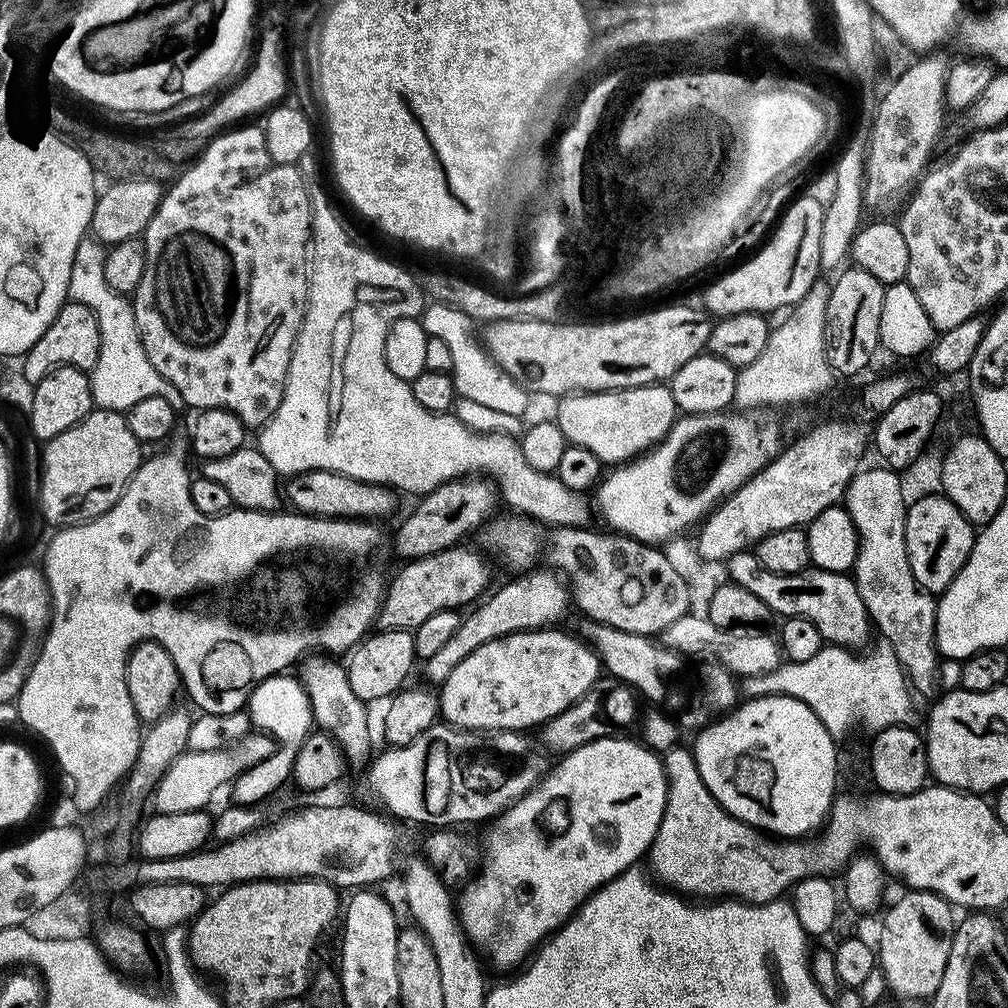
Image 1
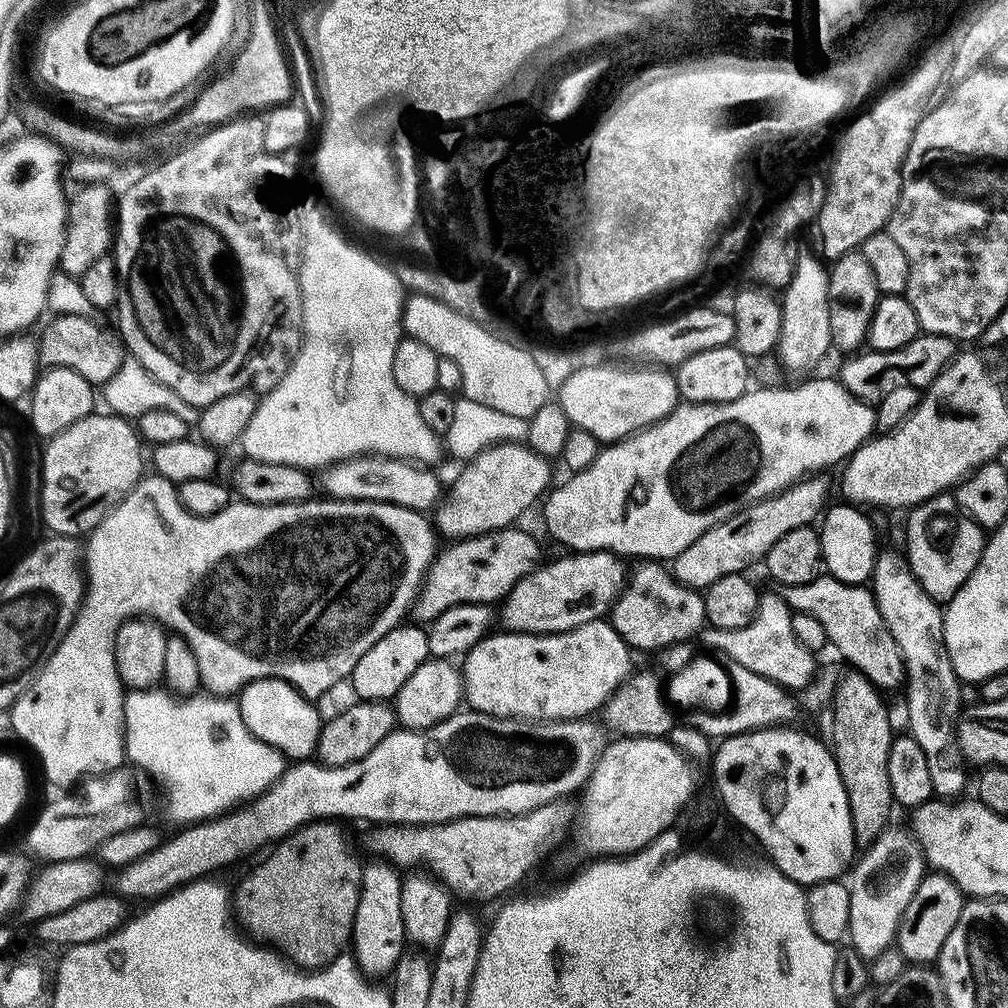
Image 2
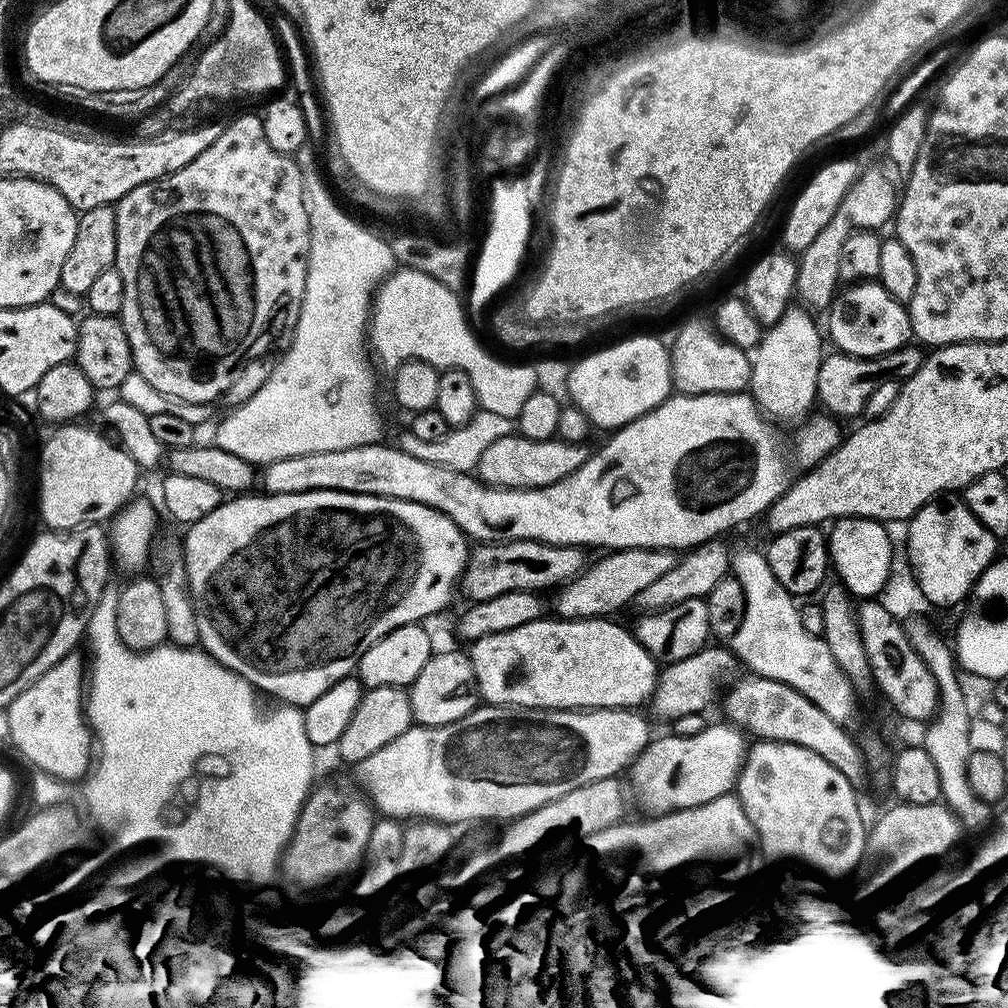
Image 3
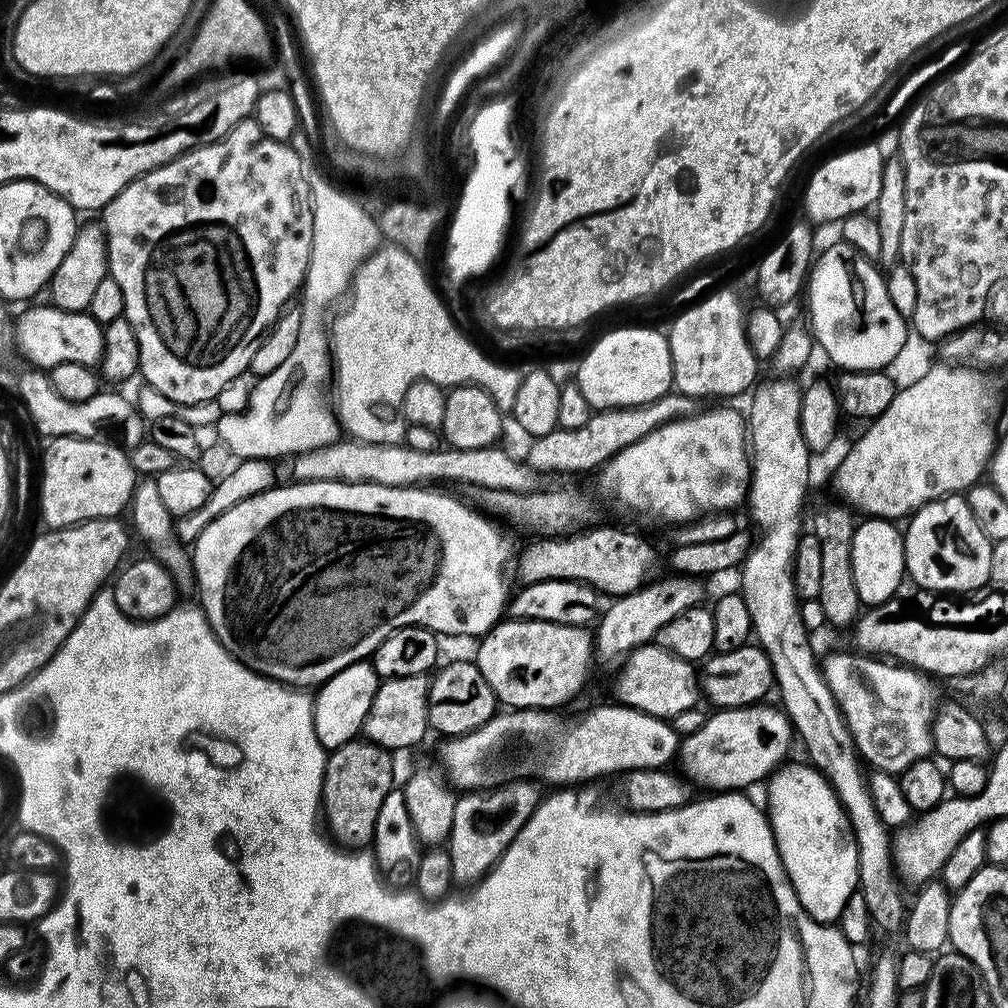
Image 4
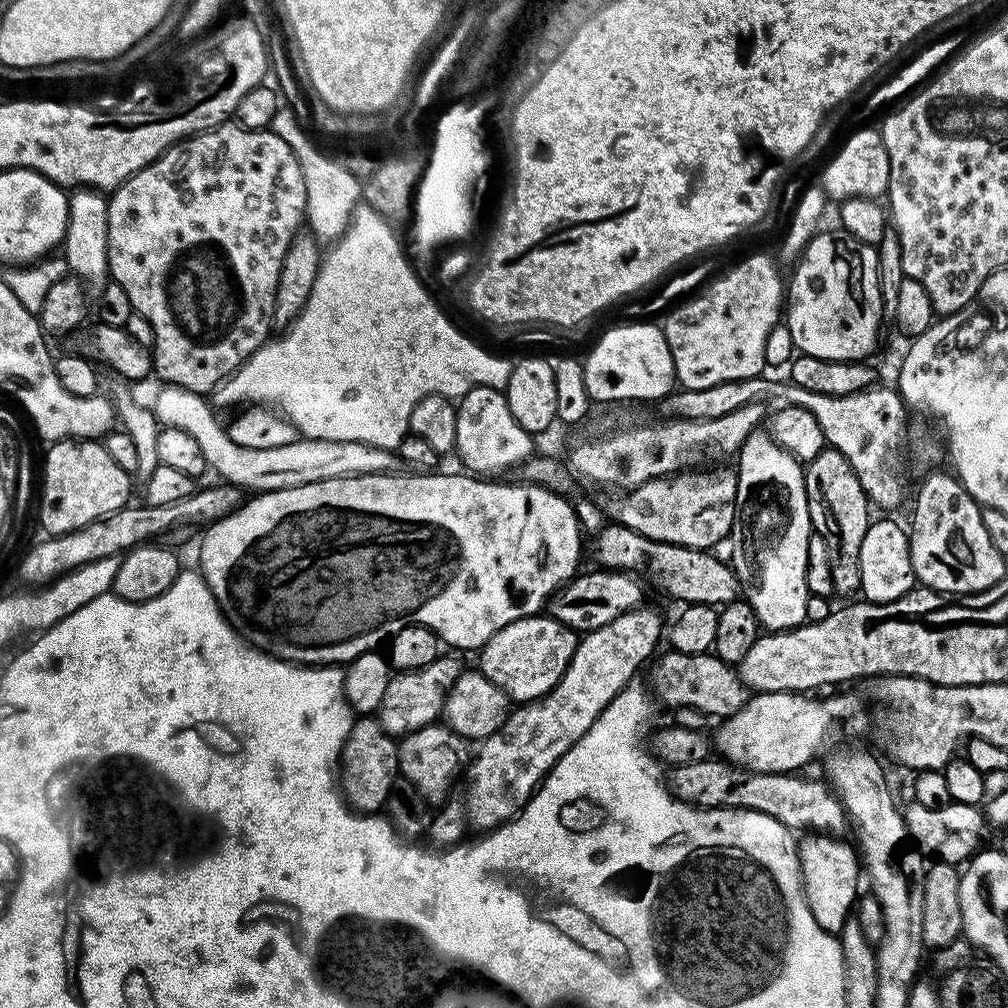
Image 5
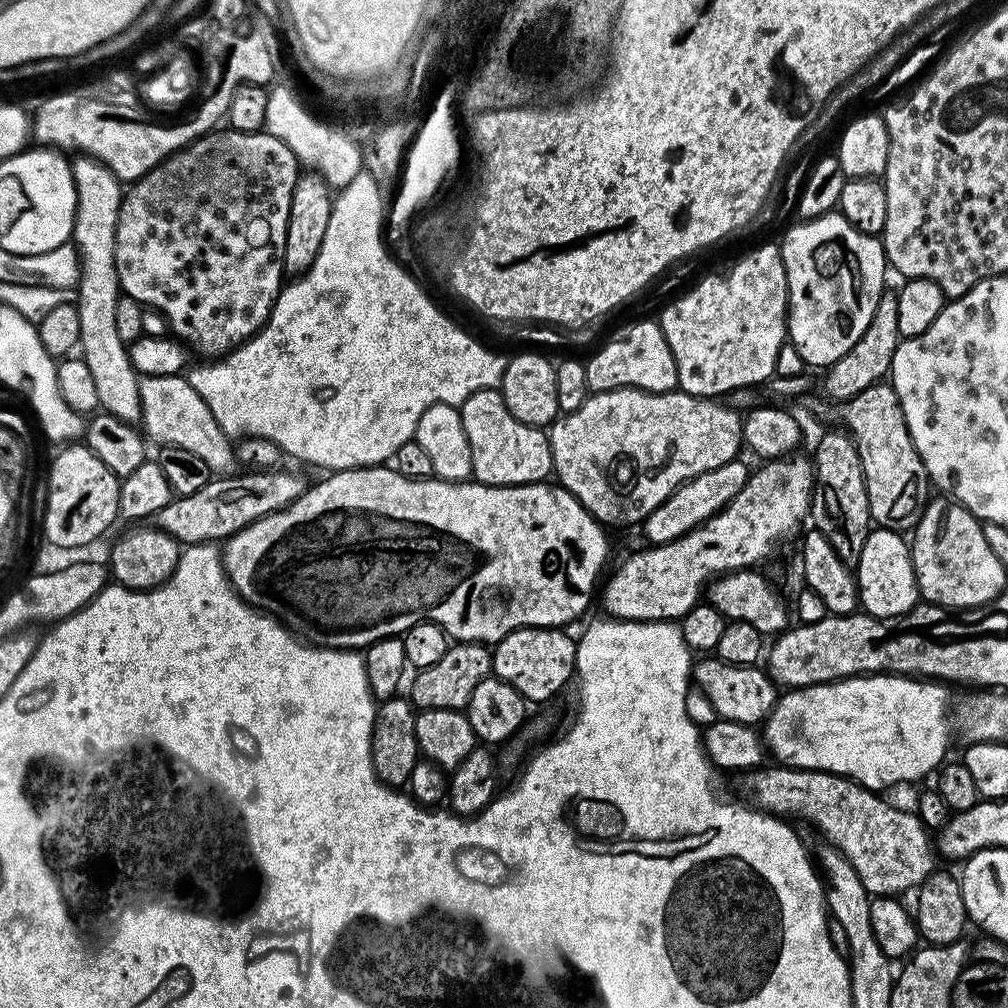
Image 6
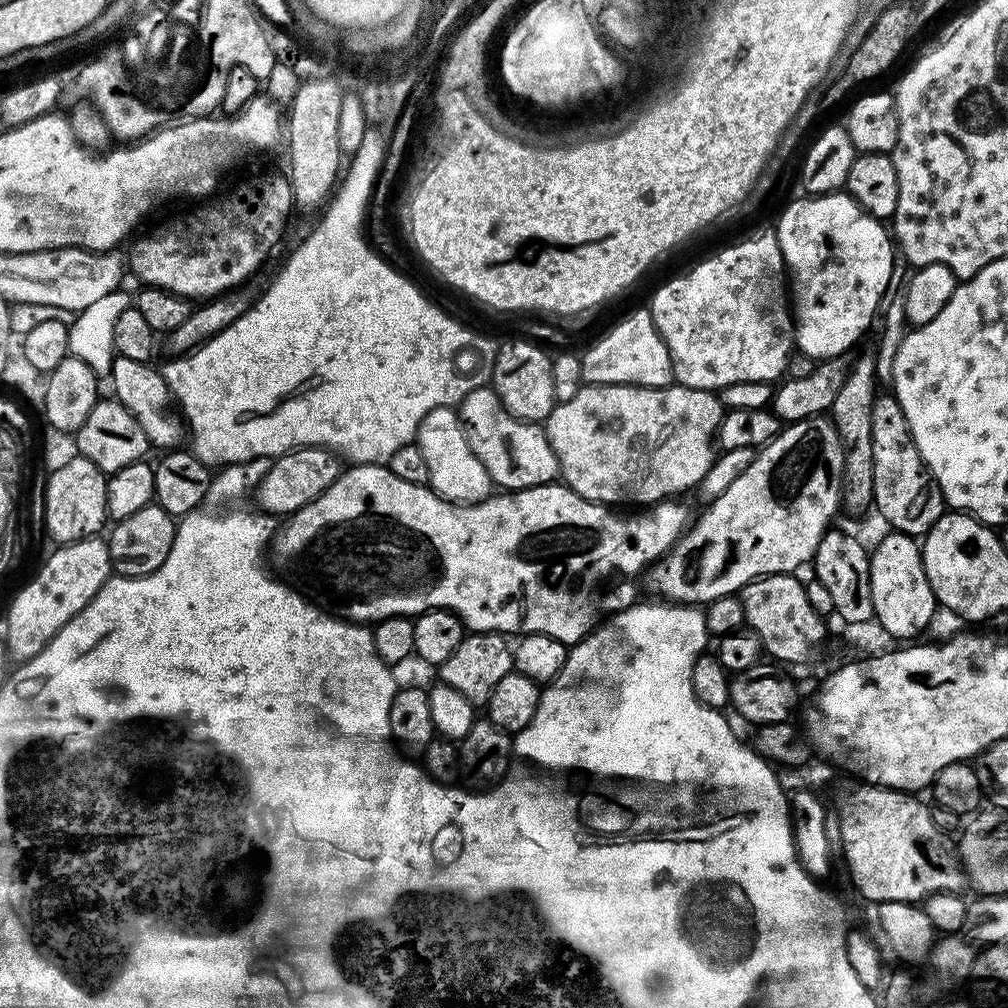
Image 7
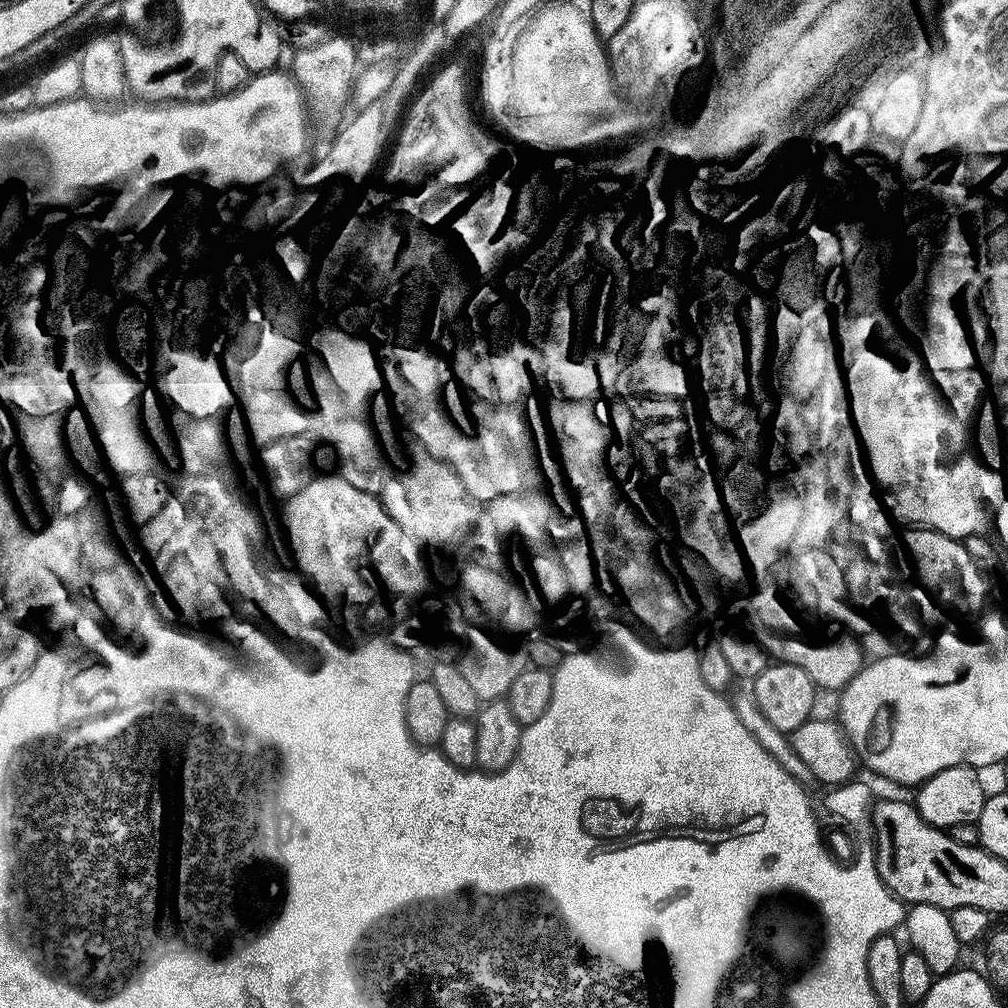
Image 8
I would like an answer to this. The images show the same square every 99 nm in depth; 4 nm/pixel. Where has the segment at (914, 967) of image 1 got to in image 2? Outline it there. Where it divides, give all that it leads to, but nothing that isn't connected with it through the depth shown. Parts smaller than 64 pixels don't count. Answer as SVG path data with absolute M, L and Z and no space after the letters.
M927 873L910 900L897 932L896 946L902 950L905 961L912 964L933 963L939 957L946 938L957 925L965 903L963 892L949 876Z

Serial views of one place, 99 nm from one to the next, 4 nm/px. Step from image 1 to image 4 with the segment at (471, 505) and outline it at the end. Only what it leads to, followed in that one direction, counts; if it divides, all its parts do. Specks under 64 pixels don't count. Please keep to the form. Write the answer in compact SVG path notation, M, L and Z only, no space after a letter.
M670 390L654 402L639 404L633 408L605 408L593 411L590 422L578 426L578 430L555 428L550 434L535 437L528 448L526 463L534 472L592 472L603 468L604 463L614 458L626 446L638 442L651 431L658 430L672 420L694 416L698 412L697 397L682 396Z

